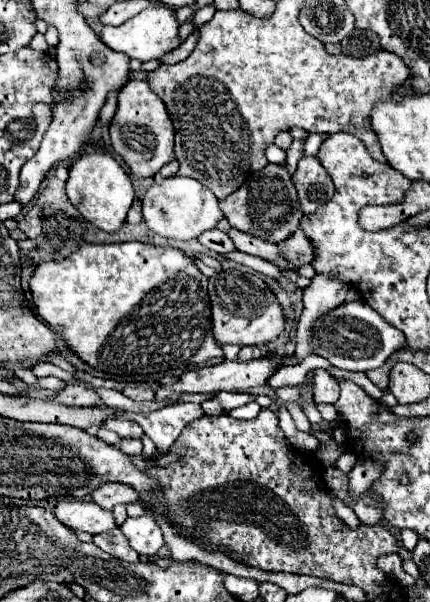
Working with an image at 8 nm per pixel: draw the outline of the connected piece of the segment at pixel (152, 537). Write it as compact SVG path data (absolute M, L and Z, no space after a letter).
M145 514L141 518L127 518L121 526L131 548L143 556L153 556L163 546L163 534L157 522Z

